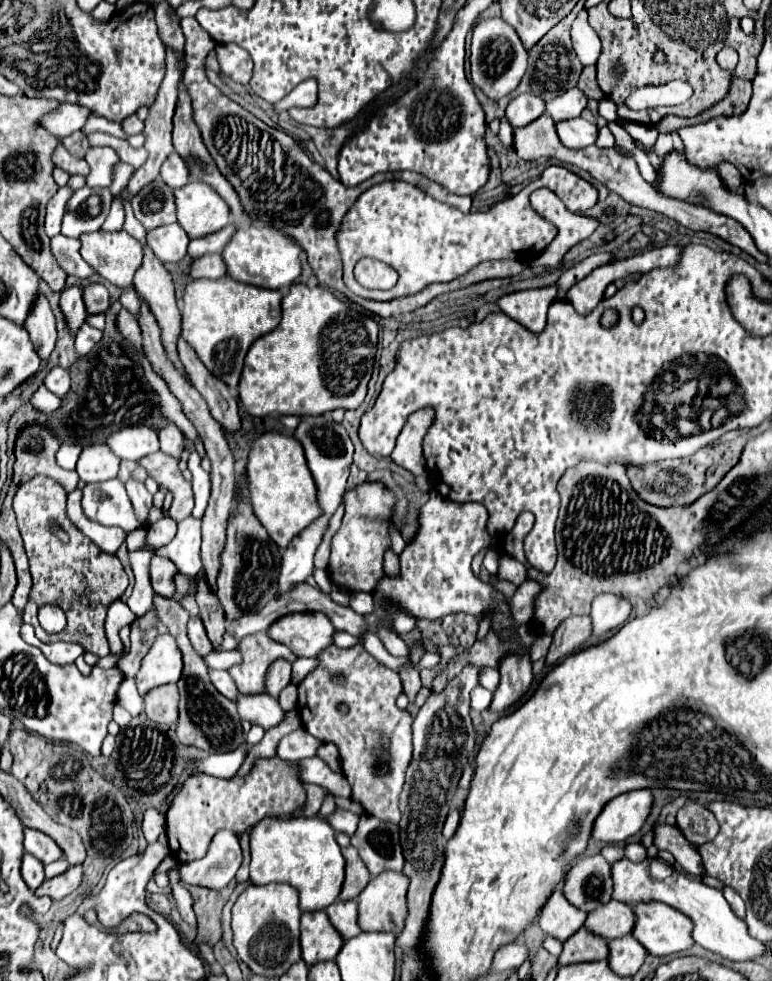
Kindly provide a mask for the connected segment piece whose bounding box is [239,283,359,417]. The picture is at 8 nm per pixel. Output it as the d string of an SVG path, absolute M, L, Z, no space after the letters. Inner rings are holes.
M305 283L291 285L289 293L283 297L281 323L271 333L259 337L245 357L239 397L251 415L323 415L339 407L359 407L357 399L345 403L341 395L333 395L333 391L325 387L325 375L321 375L321 367L325 367L321 335L325 335L325 327L329 327L337 315L345 315L345 311L349 311L349 305L339 301L325 287L309 289Z

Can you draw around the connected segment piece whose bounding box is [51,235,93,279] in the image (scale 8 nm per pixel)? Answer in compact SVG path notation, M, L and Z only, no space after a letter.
M57 235L51 239L51 251L57 263L63 267L67 275L75 275L79 279L87 279L93 275L93 269L83 261L79 253L79 239L69 239L65 235Z

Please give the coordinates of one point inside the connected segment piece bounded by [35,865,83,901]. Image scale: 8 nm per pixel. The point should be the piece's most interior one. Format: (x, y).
(58, 887)

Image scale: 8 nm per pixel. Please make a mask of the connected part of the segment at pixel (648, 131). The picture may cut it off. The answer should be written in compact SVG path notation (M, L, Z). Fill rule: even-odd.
M620 120L619 124L634 140L642 143L646 147L645 154L649 157L649 160L655 169L659 171L662 168L662 160L658 159L654 152L654 144L659 135L656 127L651 125L641 125L625 120Z

